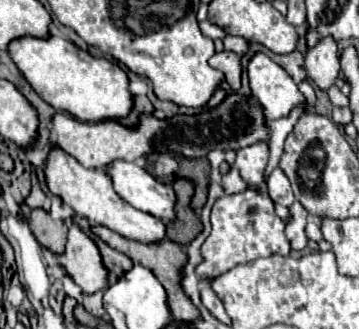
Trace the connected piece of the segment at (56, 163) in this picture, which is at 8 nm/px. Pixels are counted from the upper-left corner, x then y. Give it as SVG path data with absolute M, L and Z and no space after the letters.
M52 147L46 155L44 163L44 179L48 189L58 195L66 205L70 205L78 215L86 217L90 223L104 225L128 239L152 243L164 237L164 221L156 219L154 215L146 215L144 211L138 211L130 207L114 189L110 183L110 177L102 169L86 169L82 167L74 157L66 155L60 147Z

